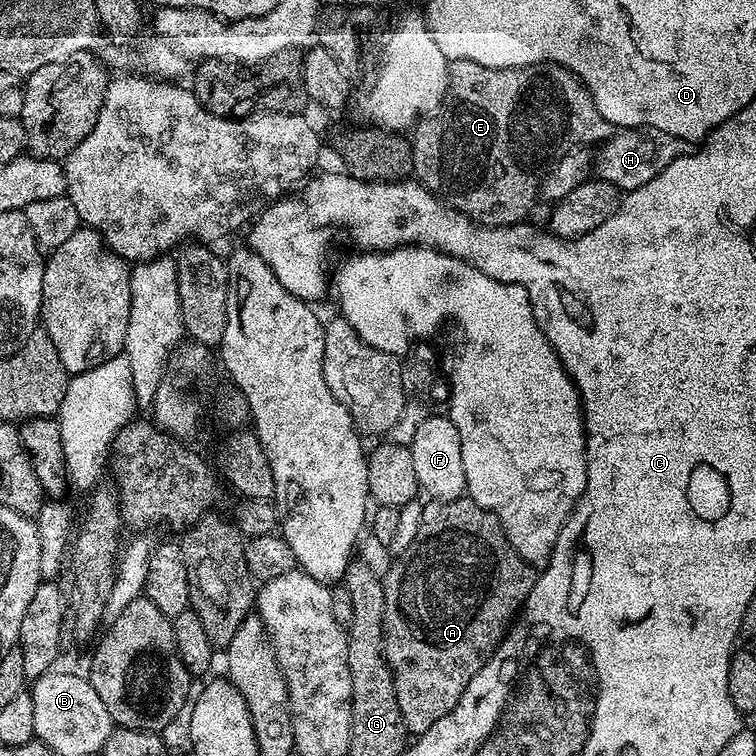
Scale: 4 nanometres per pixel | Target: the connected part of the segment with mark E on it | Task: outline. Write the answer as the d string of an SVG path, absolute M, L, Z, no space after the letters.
M453 60L448 66L448 92L444 95L442 107L432 119L417 123L410 136L413 156L412 171L415 179L423 184L433 196L440 197L449 208L463 212L477 224L485 224L491 228L506 228L527 221L528 211L536 204L536 196L538 200L541 195L545 176L563 156L583 149L585 146L592 146L588 144L599 145L614 135L614 125L606 118L602 118L587 86L573 72L559 68L557 64L531 64L525 68L487 68L486 66L478 66L478 62Z

